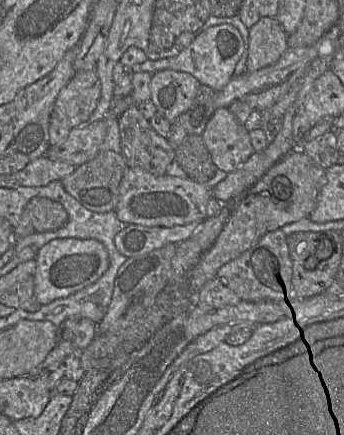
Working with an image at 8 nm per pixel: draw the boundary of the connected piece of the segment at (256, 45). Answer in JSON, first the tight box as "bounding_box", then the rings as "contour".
{"bounding_box":[246,17,288,72],"contour":[[[263,17],[249,28],[246,72],[274,65],[288,50],[288,35],[276,18]]]}

